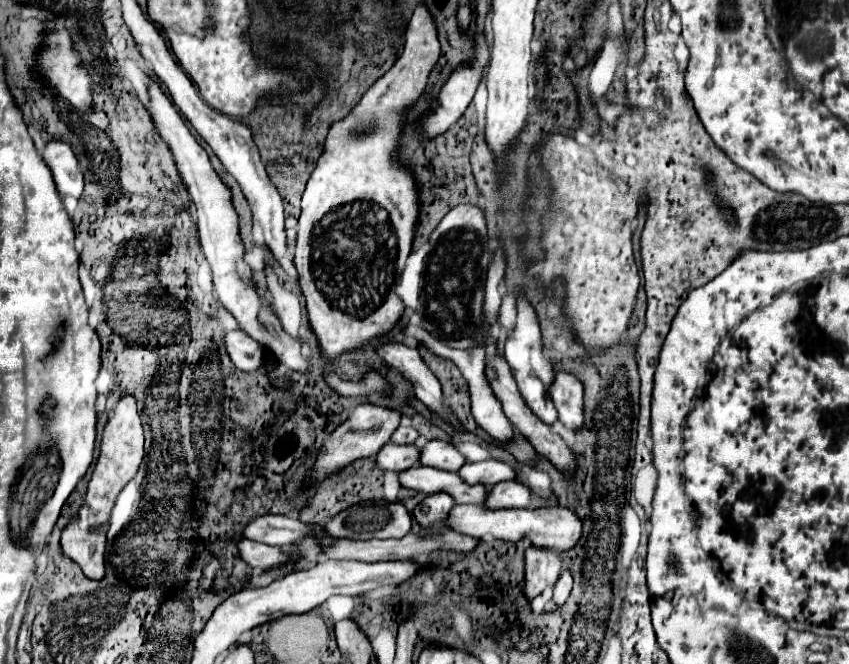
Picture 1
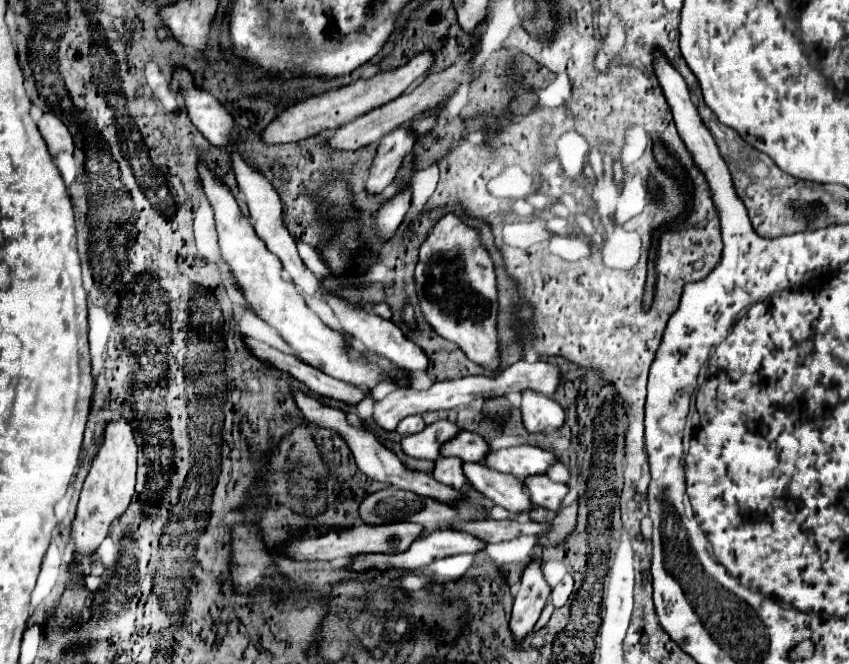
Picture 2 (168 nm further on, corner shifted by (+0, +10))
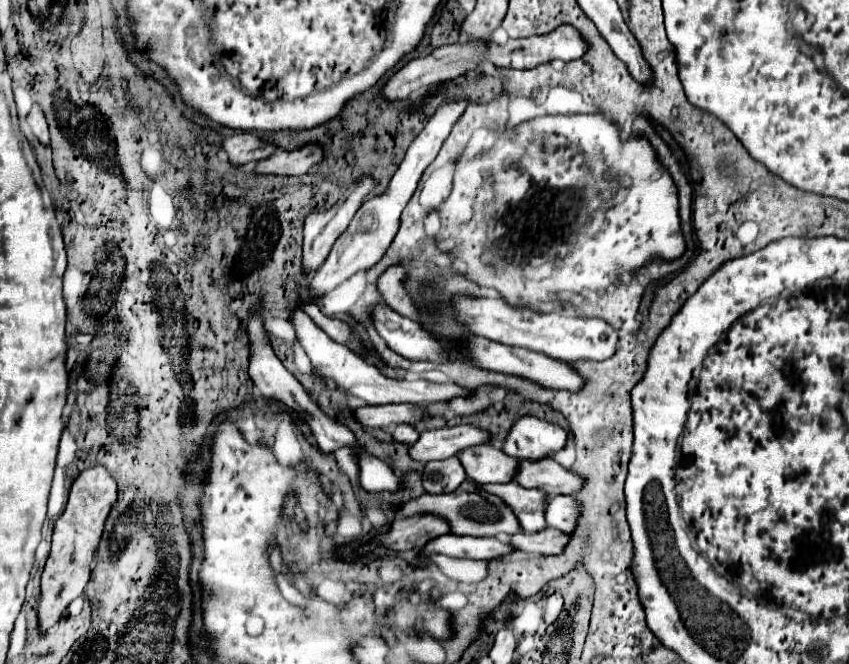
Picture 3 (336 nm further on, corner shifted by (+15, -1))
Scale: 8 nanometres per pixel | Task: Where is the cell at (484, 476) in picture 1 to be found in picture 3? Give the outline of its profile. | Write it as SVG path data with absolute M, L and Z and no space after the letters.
M543 458L543 460L519 460L517 472L513 476L523 488L535 488L543 494L575 494L581 486L581 480L559 466L557 462Z

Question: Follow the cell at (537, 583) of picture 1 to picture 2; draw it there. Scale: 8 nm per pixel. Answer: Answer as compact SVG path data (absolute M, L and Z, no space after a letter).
M532 561L522 573L520 589L516 593L510 617L510 631L516 643L522 643L526 635L534 629L548 595L550 595L550 585L544 581L542 563Z

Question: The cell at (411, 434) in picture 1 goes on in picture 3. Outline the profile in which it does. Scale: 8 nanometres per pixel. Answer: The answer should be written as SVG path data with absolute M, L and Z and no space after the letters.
M401 424L393 430L393 440L401 444L413 444L419 438L419 432L411 424Z

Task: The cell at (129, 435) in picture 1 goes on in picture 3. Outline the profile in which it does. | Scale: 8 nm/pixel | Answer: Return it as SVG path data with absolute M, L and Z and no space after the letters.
M95 464L85 468L73 482L69 490L69 502L65 512L55 522L53 530L53 546L47 558L43 576L41 576L41 602L39 602L39 626L45 632L55 626L71 600L83 594L85 584L89 580L89 564L93 560L93 552L99 546L103 524L117 502L117 482L109 474L103 464Z

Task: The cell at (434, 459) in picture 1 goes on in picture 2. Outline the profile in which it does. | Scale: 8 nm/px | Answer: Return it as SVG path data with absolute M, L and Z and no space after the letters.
M462 431L458 437L454 437L442 447L442 455L454 455L464 461L478 461L478 463L486 459L488 451L490 445L486 443L486 439L470 431Z

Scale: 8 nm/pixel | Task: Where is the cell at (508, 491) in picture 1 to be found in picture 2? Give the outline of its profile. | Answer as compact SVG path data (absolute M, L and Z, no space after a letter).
M534 475L526 479L526 491L530 499L540 507L558 511L562 505L562 499L568 495L568 485L556 483L548 475Z

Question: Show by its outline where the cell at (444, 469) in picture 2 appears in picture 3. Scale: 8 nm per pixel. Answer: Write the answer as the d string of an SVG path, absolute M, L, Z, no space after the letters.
M457 456L441 462L427 462L423 470L423 488L429 494L453 492L465 478L467 474Z

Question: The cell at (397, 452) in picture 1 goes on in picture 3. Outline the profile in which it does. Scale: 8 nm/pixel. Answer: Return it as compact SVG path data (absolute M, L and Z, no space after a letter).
M453 426L453 428L431 430L423 432L419 440L409 446L409 456L423 464L429 460L445 460L469 446L487 444L487 440L489 434L475 426Z

